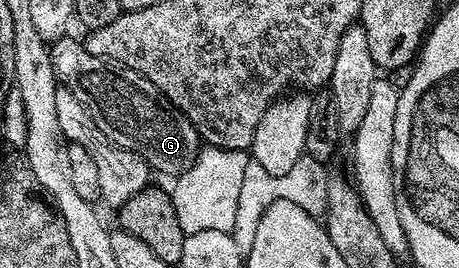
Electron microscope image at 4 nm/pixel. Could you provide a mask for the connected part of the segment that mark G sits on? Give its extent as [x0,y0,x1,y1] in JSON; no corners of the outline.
[50,35,200,174]

